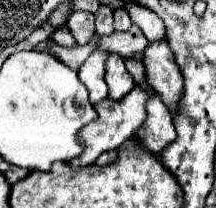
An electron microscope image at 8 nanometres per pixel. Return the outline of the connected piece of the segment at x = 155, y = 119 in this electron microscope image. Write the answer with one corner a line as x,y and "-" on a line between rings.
154,93
154,99
150,99
150,103
146,103
146,113
148,113
146,123
142,125
142,131
138,131
134,135
134,139
144,149
152,151
154,155
160,155
164,151
164,147
176,139
172,113
162,103
160,95
156,95
156,93

